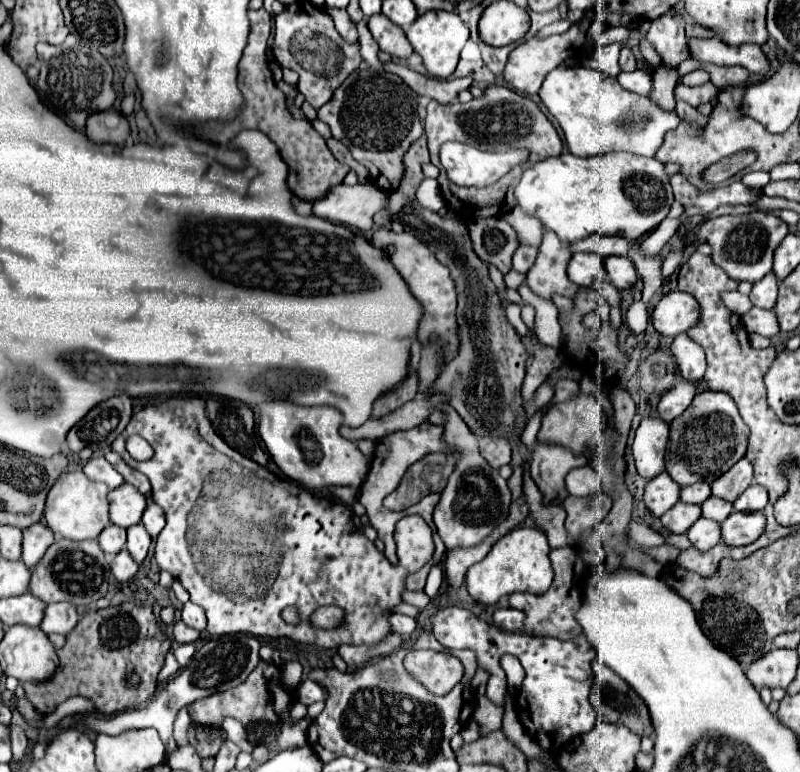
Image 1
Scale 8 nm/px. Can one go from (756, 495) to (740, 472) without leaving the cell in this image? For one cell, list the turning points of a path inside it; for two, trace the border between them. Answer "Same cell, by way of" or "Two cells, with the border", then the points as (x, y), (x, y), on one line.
Two cells, with the border (733, 502), (754, 482)

